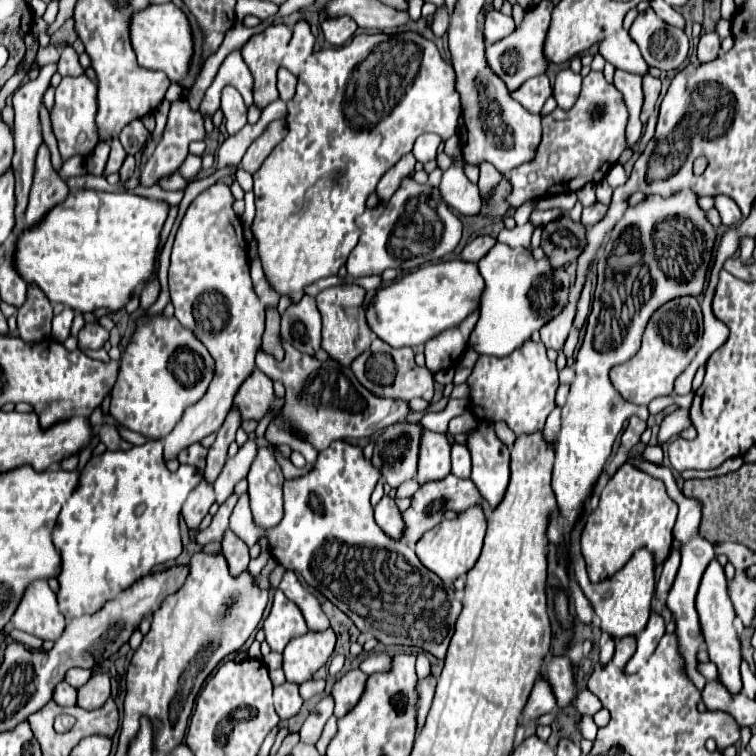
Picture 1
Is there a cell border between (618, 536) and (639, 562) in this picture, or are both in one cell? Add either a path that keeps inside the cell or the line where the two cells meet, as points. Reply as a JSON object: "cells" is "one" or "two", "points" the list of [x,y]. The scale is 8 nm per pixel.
{"cells":"two","points":[[614,575],[643,546],[647,546],[647,548],[654,552],[657,566]]}

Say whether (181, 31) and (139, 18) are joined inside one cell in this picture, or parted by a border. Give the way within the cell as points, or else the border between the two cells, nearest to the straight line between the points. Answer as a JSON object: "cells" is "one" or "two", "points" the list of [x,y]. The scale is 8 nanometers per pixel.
{"cells":"one","points":[[163,29]]}

